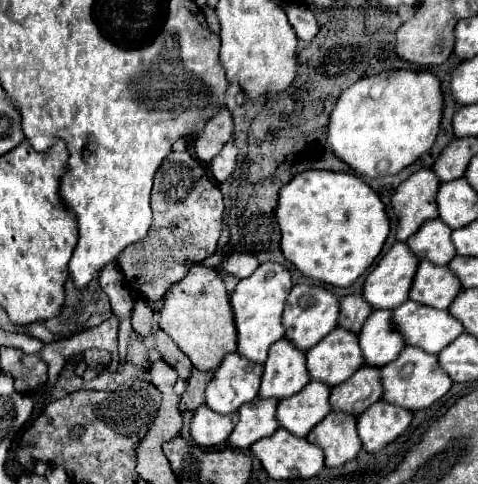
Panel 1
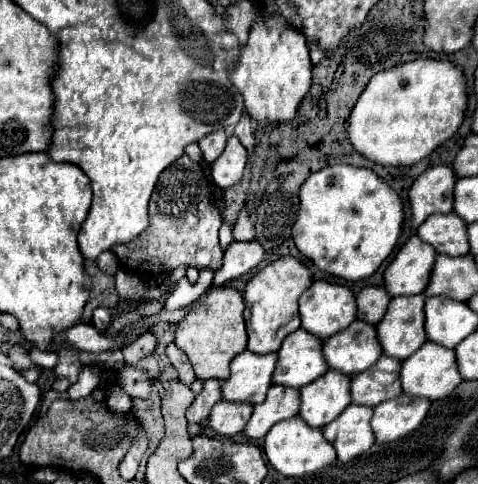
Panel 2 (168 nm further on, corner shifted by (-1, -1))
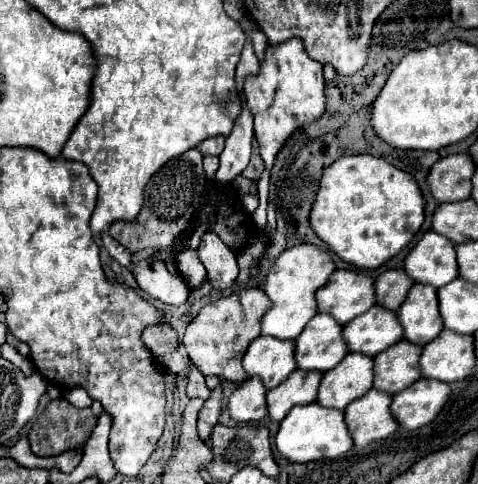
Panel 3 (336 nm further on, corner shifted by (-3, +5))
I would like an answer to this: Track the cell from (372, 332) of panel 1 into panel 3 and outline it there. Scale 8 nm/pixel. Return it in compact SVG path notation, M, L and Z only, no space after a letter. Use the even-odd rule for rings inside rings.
M414 284L398 310L404 338L414 344L428 344L442 332L444 322L438 310L438 294L428 284Z

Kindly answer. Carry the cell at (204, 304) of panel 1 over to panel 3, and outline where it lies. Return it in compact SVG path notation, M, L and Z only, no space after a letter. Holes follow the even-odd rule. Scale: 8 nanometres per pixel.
M242 288L232 296L220 298L210 306L204 306L200 314L188 324L182 338L192 364L204 376L214 374L222 380L242 384L248 378L242 368L242 356L250 342L260 336L260 320L270 306L272 302L260 288Z

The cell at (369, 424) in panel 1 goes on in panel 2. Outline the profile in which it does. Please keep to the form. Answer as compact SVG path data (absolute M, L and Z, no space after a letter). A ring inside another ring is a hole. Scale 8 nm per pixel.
M402 394L390 402L374 406L372 432L376 444L394 442L410 434L424 420L428 408L430 404L426 404L426 400L406 400Z

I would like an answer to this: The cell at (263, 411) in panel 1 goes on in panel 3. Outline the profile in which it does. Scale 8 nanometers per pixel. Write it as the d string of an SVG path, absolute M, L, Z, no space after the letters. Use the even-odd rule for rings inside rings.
M294 370L290 378L284 380L284 384L268 390L268 414L272 420L282 420L288 416L290 408L296 404L310 404L318 396L322 374L306 372L306 370Z

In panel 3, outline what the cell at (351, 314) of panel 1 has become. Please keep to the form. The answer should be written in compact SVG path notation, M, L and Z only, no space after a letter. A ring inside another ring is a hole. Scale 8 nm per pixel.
M388 270L388 272L380 274L376 278L378 304L396 312L400 308L400 304L406 300L412 284L414 284L414 280L404 270Z

